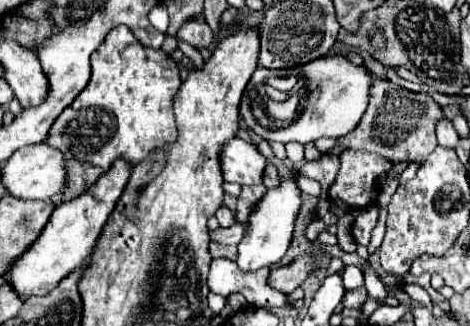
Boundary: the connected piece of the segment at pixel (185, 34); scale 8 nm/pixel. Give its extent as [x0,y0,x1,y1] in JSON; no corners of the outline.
[177,19,213,49]

